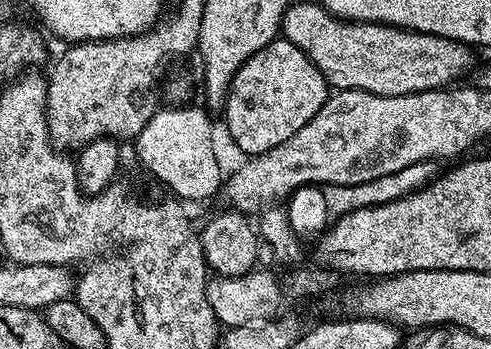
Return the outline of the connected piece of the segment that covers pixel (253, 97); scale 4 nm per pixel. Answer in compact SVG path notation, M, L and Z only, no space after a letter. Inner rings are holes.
M283 38L271 40L234 74L228 97L222 109L228 136L245 157L260 156L274 146L282 146L286 138L294 138L328 100L330 86L324 75L294 46Z

